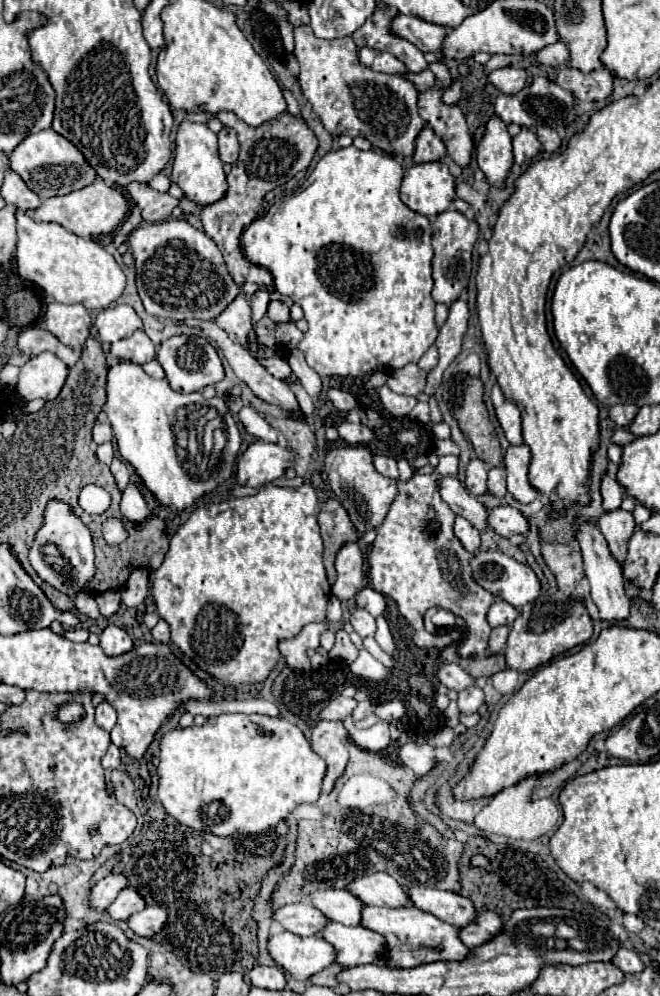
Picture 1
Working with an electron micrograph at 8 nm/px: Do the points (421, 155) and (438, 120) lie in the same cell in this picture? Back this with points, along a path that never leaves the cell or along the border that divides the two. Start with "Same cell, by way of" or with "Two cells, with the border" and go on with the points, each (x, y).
Two cells, with the border (426, 125), (431, 127), (434, 133), (442, 139), (446, 146), (448, 157)

